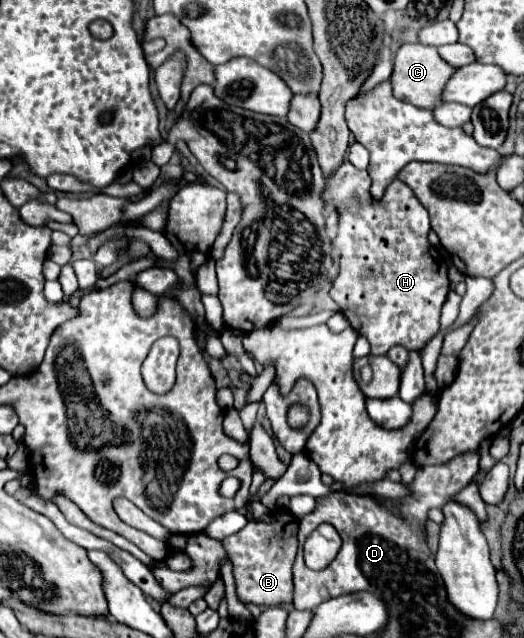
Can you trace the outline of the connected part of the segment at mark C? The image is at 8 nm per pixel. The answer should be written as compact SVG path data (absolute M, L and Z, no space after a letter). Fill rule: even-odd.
M405 43L395 53L395 69L391 75L393 95L397 99L413 103L417 107L433 109L437 103L441 103L439 95L441 95L449 75L453 75L453 71L455 71L455 67L449 67L443 59L439 59L439 53L435 47L429 47L423 43Z

